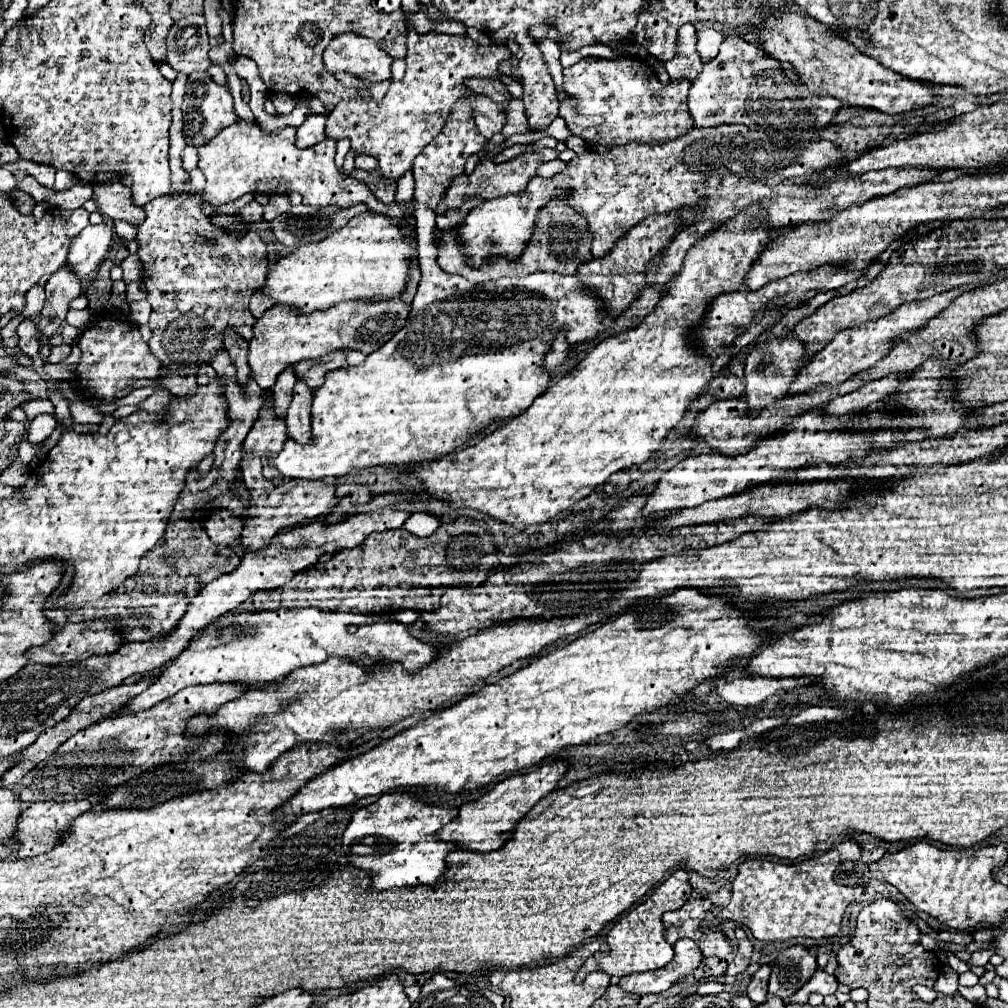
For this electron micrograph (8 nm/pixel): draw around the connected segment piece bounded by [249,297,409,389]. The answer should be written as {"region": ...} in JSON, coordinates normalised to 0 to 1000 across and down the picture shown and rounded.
{"region":[[[396,295],[384,299],[342,299],[307,313],[295,313],[287,305],[271,303],[253,318],[251,324],[251,336],[247,338],[249,374],[259,386],[269,386],[275,372],[295,358],[313,356],[330,346],[358,346],[366,352],[400,324],[404,309],[406,303],[398,301]]]}

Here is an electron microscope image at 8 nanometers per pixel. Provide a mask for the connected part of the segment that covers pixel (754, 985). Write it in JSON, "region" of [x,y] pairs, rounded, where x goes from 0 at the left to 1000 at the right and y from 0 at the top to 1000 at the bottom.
{"region":[[[755,957],[753,963],[745,969],[745,975],[741,979],[741,989],[753,997],[757,993],[761,993],[761,975],[763,975],[763,967],[765,967],[765,959],[763,957]]]}

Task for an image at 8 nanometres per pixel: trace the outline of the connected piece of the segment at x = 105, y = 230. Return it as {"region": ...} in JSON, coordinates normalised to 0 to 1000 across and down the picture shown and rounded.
{"region":[[[110,221],[86,223],[84,229],[78,231],[78,237],[70,241],[70,253],[66,253],[66,261],[74,265],[74,271],[84,277],[102,261],[110,239],[114,233],[114,225]]]}

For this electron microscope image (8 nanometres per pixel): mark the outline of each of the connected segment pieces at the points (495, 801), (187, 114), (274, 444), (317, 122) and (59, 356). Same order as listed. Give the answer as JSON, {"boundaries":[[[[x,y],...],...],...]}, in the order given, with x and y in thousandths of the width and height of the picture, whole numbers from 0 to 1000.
{"boundaries":[[[[551,755],[551,757],[531,763],[527,767],[503,771],[501,775],[497,775],[495,779],[491,779],[485,785],[485,791],[481,789],[473,795],[465,795],[465,797],[457,799],[455,811],[451,814],[447,814],[443,820],[439,820],[432,830],[438,834],[443,834],[443,836],[451,836],[455,842],[471,844],[471,846],[483,846],[483,844],[495,842],[507,830],[511,816],[519,809],[523,809],[523,805],[527,805],[527,801],[537,791],[541,791],[543,787],[547,787],[553,781],[553,775],[559,771],[561,763],[563,763],[561,755]]],[[[193,70],[186,78],[186,88],[182,96],[182,136],[186,144],[203,144],[209,140],[221,126],[237,122],[239,118],[231,106],[231,94],[225,86],[215,84],[205,70]]],[[[265,388],[259,392],[259,408],[249,424],[241,443],[245,447],[251,447],[259,453],[265,453],[269,449],[277,449],[281,445],[281,439],[285,436],[285,422],[283,416],[277,416],[273,412],[273,402],[271,402],[271,390]]],[[[307,114],[301,124],[295,126],[295,140],[293,144],[303,148],[303,146],[311,146],[316,140],[322,138],[322,114]]],[[[59,342],[59,344],[53,344],[51,346],[51,352],[49,352],[49,360],[61,360],[63,356],[66,356],[70,350],[70,342]]]]}

